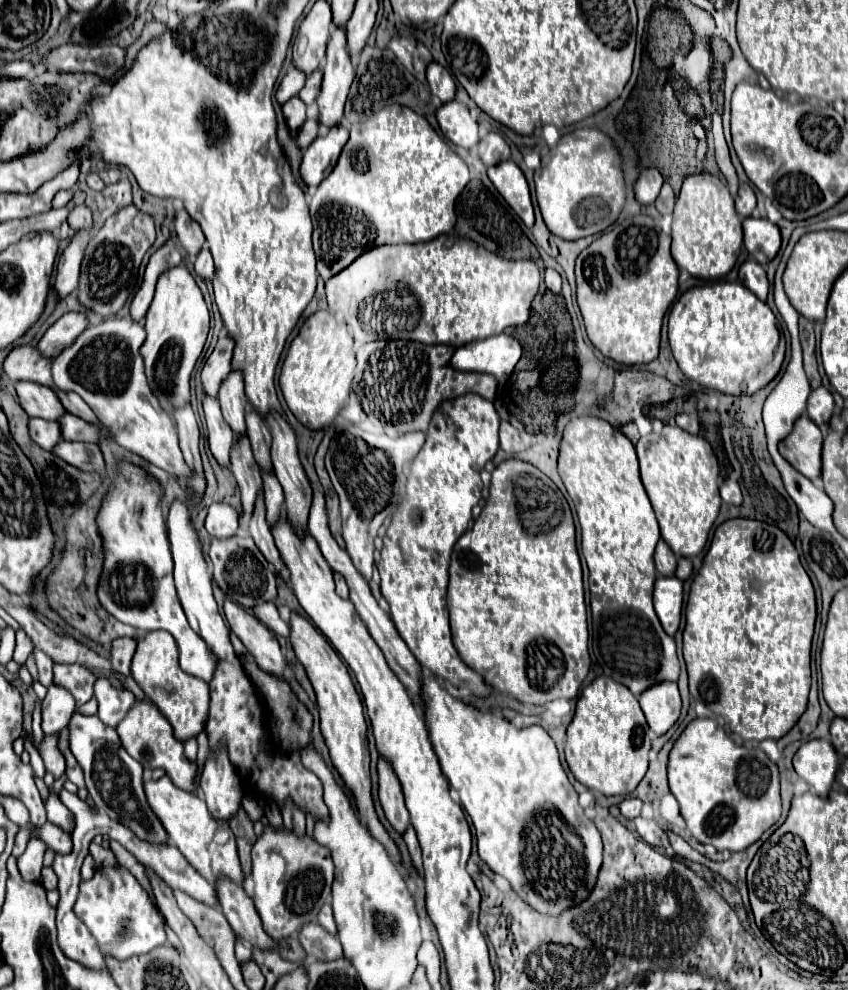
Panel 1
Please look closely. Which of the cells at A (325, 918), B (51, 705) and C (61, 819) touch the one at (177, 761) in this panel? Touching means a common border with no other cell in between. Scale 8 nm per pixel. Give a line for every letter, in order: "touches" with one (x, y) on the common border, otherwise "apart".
A: apart
B: apart
C: apart

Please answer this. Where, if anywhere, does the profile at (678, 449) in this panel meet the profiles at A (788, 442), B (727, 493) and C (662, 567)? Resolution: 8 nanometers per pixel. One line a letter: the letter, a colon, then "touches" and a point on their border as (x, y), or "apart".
A: apart
B: touches (719, 493)
C: touches (669, 546)

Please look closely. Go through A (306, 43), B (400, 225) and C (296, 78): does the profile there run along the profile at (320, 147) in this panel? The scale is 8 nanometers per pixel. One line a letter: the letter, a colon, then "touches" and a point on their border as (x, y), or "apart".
A: apart
B: touches (337, 159)
C: apart

